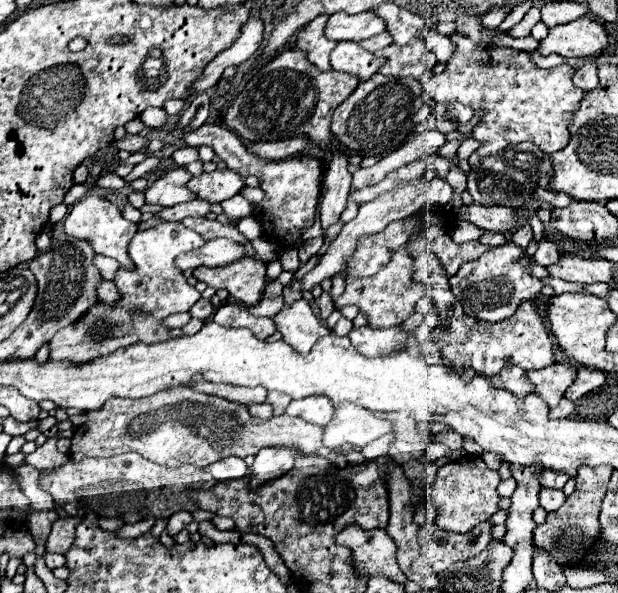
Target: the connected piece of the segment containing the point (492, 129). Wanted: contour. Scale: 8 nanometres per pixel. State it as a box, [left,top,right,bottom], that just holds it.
[422,16,584,166]

